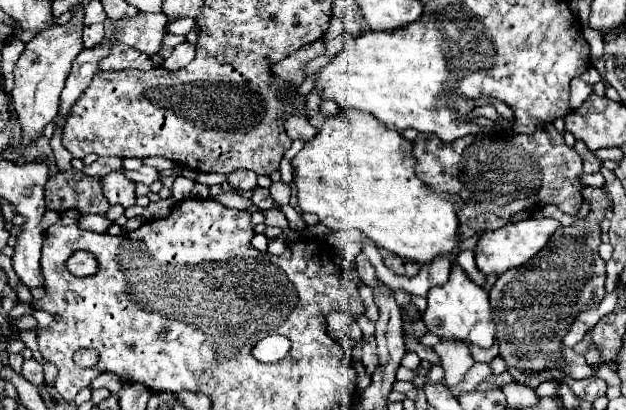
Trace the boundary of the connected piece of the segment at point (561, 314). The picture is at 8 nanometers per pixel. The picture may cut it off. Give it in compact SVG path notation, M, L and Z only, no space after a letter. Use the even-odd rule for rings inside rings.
M583 187L581 195L589 203L585 225L559 227L557 235L529 263L503 273L489 293L499 357L521 373L543 373L559 363L563 337L577 315L585 305L605 297L605 261L597 251L601 245L599 223L605 219L609 199L605 189L597 187Z

